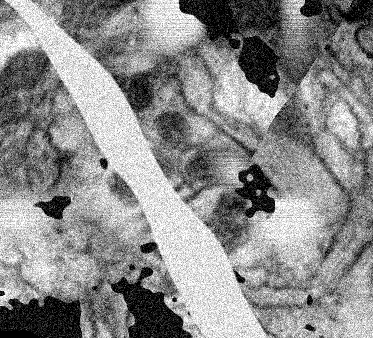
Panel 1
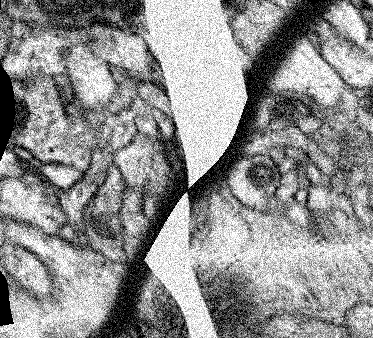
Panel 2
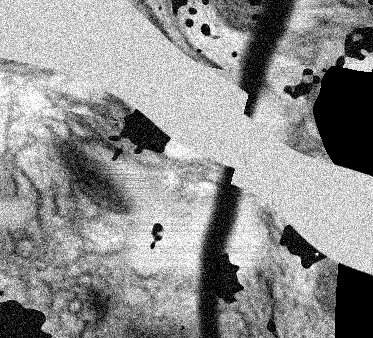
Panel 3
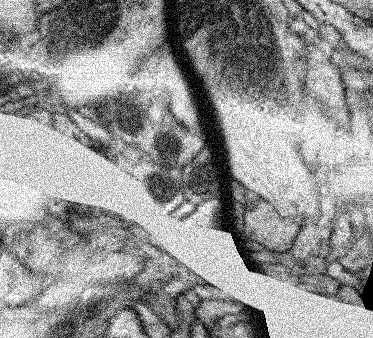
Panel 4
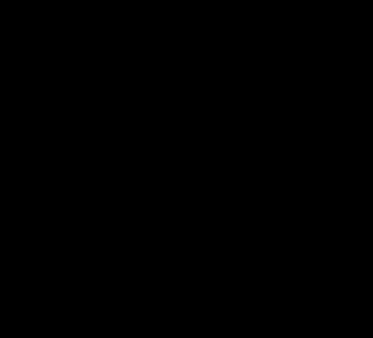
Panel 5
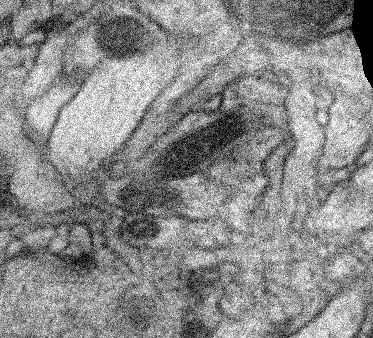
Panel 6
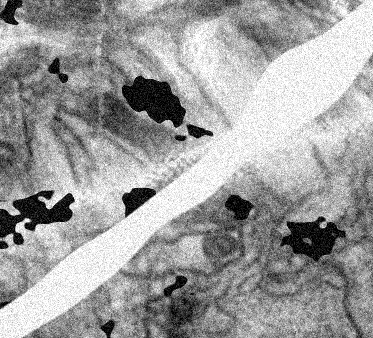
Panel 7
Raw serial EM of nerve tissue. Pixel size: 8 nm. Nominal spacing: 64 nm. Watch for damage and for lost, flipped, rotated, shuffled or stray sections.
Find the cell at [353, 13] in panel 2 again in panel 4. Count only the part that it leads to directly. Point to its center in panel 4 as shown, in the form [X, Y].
[322, 82]

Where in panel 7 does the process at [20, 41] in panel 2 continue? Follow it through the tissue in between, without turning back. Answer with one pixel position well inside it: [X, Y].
[5, 46]

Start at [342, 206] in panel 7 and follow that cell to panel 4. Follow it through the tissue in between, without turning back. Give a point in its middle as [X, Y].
[267, 229]

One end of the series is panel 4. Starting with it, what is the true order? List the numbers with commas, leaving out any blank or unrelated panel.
4, 1, 7, 6, 3, 2

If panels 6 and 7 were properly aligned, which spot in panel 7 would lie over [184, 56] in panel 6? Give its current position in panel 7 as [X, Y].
[159, 30]

